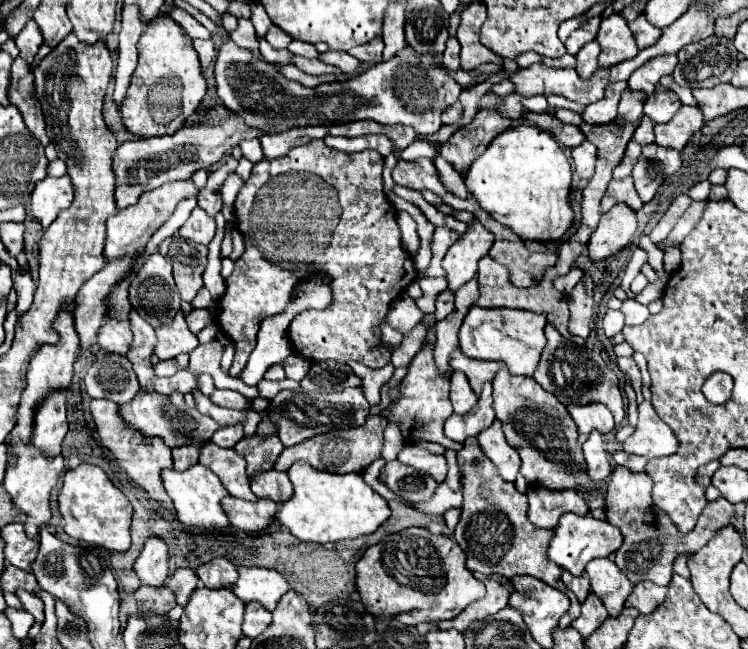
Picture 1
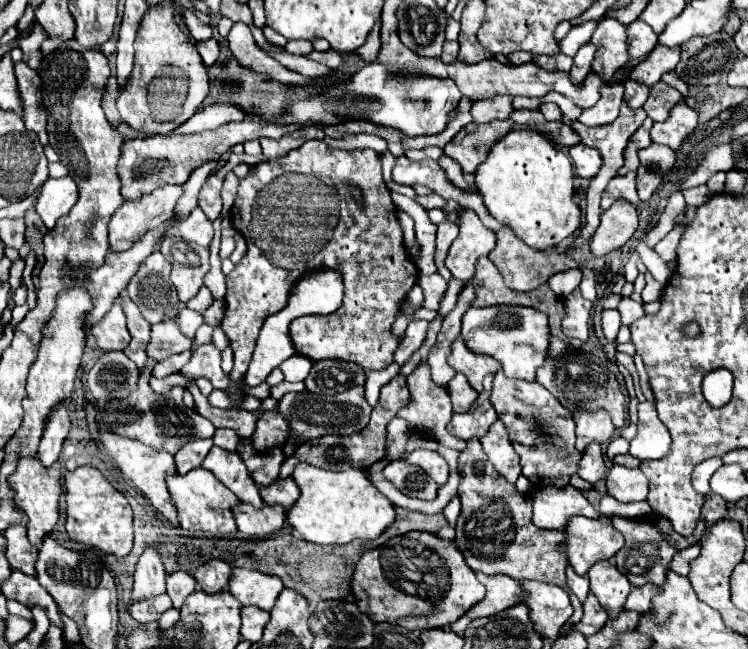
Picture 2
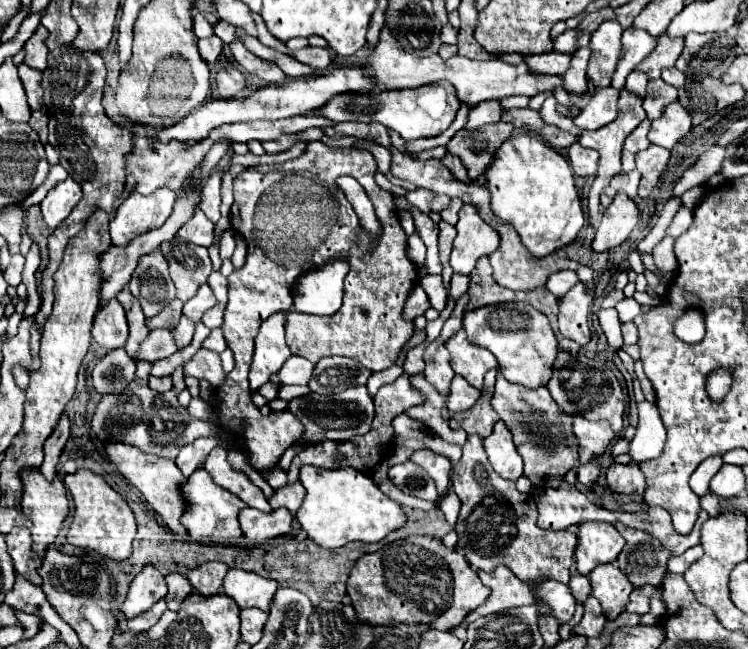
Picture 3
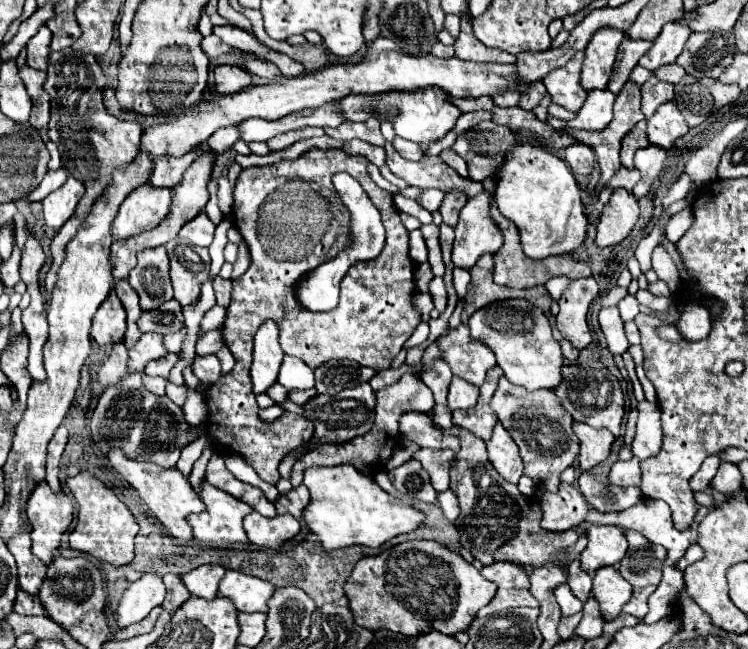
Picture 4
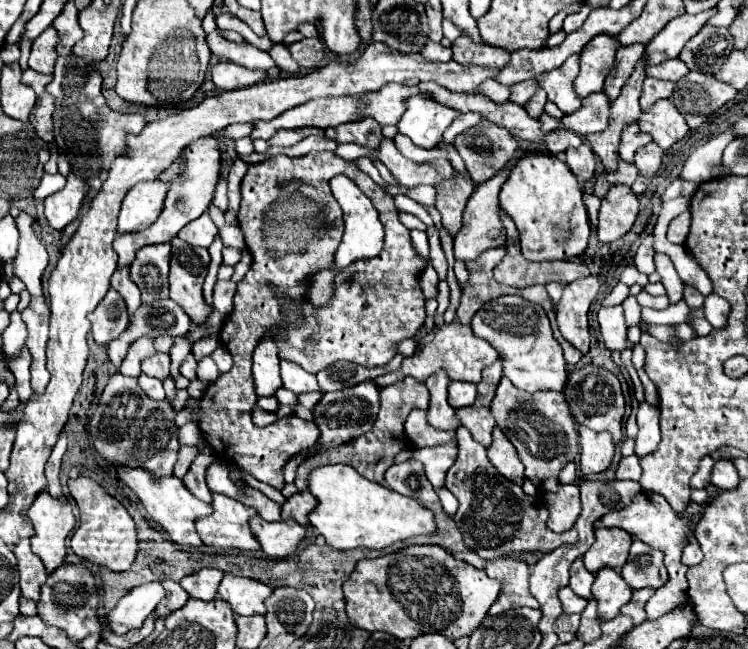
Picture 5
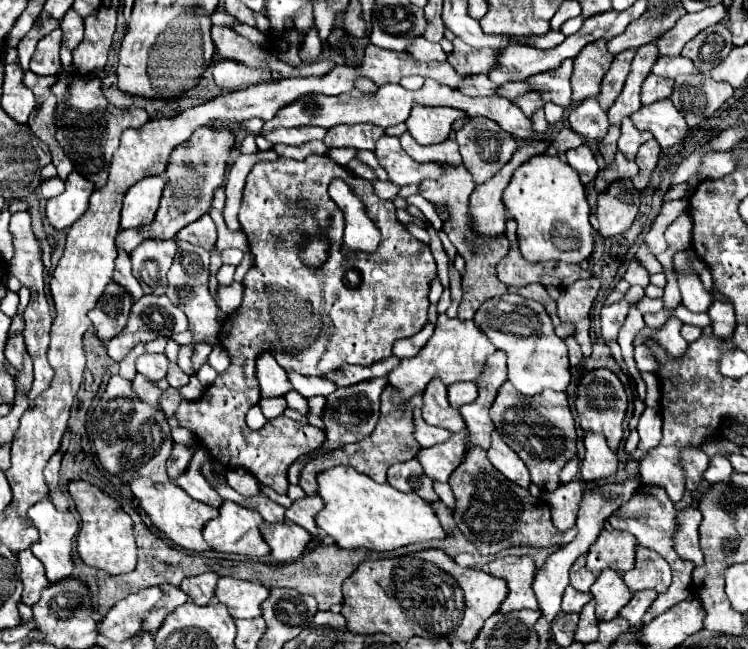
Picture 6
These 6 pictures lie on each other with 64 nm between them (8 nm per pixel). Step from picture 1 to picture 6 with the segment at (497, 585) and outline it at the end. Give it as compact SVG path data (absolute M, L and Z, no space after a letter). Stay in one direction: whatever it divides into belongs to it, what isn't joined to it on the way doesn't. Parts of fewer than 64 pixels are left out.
M506 556L490 562L490 574L496 578L504 578L510 588L500 612L512 612L522 608L538 610L538 602L532 590L536 570L538 568L530 556Z

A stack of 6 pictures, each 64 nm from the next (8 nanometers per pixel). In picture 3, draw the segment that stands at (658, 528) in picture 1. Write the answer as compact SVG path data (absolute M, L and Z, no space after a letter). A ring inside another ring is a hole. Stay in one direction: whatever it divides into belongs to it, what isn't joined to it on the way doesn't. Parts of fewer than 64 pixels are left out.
M612 464L606 472L606 482L608 488L612 488L614 492L640 492L644 494L644 474L640 472L638 464ZM708 492L708 494L704 494L704 496L700 498L700 506L708 512L708 516L716 516L716 514L720 514L718 496L716 496L716 494L712 494L712 492ZM616 524L616 528L626 540L626 546L618 556L620 572L632 582L634 588L642 588L644 584L658 586L664 578L670 552L646 532L624 524Z

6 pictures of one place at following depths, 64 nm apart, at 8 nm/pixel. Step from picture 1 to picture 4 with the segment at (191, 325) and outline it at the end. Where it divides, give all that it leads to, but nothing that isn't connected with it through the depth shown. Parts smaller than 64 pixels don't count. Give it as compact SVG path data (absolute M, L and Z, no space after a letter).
M186 328L180 330L180 332L174 332L174 334L166 334L166 336L164 336L164 348L166 348L168 352L174 352L174 354L176 354L176 352L180 350L180 346L182 346L184 336L186 336Z

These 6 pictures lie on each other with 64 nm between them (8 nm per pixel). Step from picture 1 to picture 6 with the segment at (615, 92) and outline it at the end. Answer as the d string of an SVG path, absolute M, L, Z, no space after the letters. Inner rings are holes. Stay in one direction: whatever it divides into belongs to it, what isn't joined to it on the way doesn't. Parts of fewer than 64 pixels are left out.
M584 100L584 104L578 104L570 110L568 116L570 128L578 132L588 144L600 142L608 132L608 116L600 108L598 100ZM538 108L538 110L530 116L530 122L532 122L534 132L538 132L538 134L544 134L546 128L548 128L548 122L546 122L546 118L544 118L544 110L542 110L542 108Z

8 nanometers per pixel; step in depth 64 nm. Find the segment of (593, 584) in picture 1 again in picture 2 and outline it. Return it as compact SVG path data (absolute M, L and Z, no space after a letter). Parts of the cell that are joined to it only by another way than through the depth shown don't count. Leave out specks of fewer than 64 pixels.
M602 560L588 570L590 590L600 600L610 618L616 618L632 590L632 584L618 572L614 562Z

